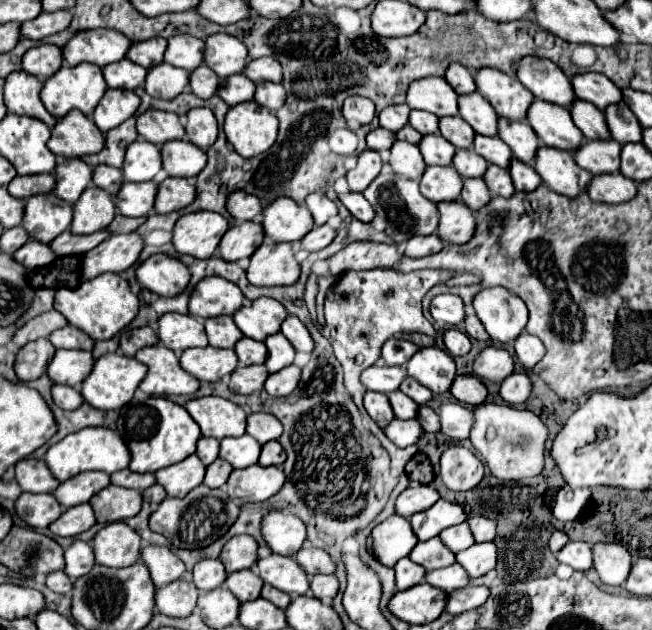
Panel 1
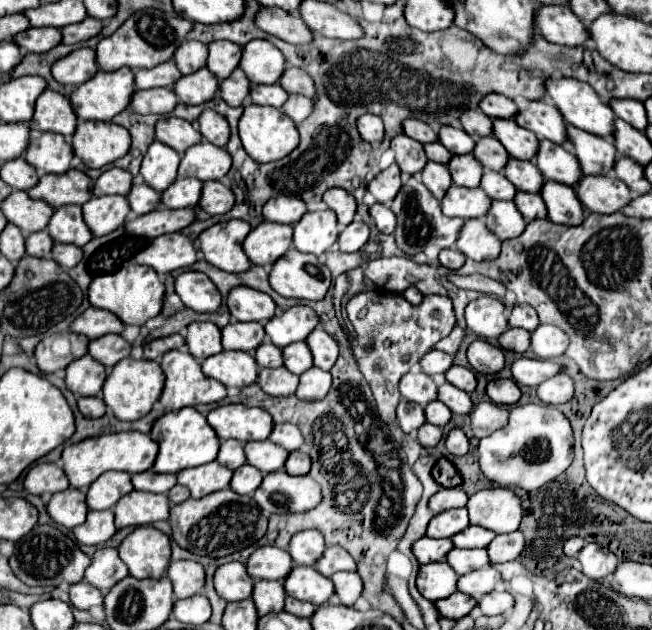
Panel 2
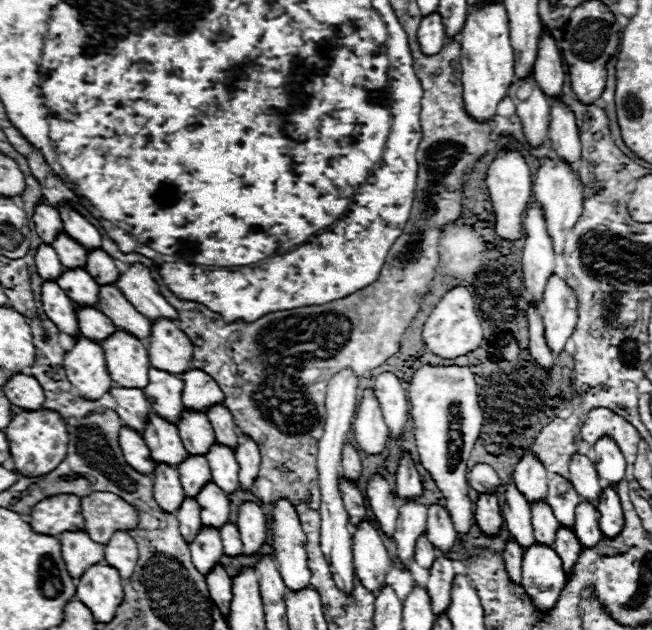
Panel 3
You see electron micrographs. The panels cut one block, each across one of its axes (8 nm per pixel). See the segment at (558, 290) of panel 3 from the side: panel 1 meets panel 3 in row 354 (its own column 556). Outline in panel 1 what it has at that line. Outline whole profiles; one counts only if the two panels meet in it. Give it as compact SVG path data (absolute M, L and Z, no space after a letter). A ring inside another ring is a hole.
M568 542L558 554L558 562L570 564L574 570L586 572L592 568L592 546L586 542Z

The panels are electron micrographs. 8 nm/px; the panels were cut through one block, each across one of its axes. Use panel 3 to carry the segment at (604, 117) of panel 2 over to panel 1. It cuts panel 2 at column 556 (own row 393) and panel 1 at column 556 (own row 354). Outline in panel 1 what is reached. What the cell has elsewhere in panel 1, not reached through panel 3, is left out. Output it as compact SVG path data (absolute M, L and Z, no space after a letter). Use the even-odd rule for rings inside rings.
M528 56L518 66L518 80L536 96L558 106L572 106L576 100L570 78L546 58Z

